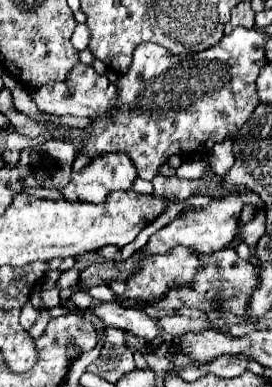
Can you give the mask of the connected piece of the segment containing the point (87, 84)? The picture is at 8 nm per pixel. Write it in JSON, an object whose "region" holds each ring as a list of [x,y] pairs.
{"region":[[[78,63],[78,67],[70,71],[70,79],[66,79],[66,83],[48,83],[46,87],[42,87],[42,91],[34,91],[34,95],[30,97],[38,105],[38,109],[44,113],[76,115],[76,117],[88,117],[88,119],[96,119],[96,117],[110,119],[110,111],[116,109],[118,89],[104,75],[98,75],[92,65]]]}

